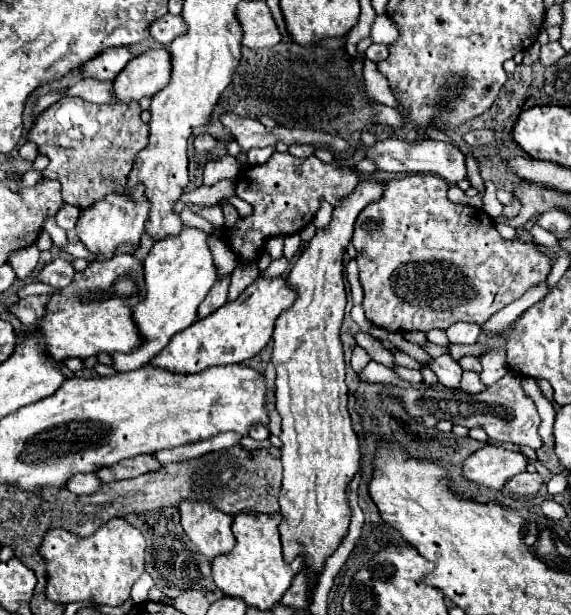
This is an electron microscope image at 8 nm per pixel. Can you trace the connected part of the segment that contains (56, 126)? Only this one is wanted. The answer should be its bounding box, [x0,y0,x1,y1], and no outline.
[28,98,148,208]

